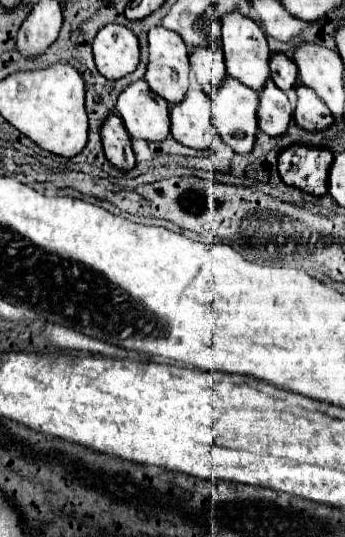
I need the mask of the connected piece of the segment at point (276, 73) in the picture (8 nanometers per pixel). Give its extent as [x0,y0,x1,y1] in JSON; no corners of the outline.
[271,54,297,92]

